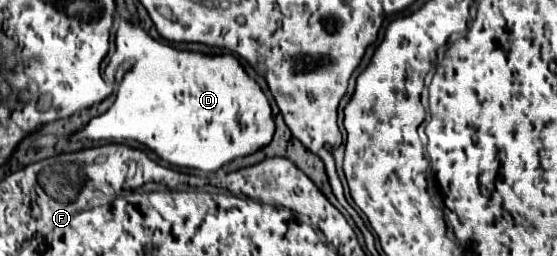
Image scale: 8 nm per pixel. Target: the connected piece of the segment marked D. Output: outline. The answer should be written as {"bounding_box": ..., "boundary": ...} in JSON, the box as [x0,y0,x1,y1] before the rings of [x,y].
{"bounding_box":[73,20,275,172],"boundary":[[[121,20],[115,38],[115,54],[105,70],[107,78],[117,88],[113,106],[93,118],[73,140],[135,140],[153,150],[159,158],[181,168],[197,168],[201,172],[215,172],[239,156],[253,154],[271,142],[275,122],[269,100],[261,86],[243,70],[235,56],[207,56],[201,52],[177,50],[169,44],[153,40],[143,28]]]}

